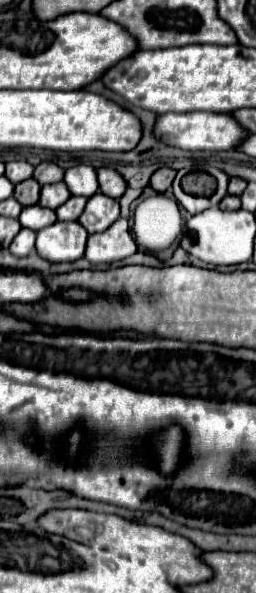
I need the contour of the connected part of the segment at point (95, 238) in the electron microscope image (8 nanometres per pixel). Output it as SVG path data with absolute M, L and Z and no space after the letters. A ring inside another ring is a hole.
M117 219L107 231L89 235L85 259L91 263L113 263L133 255L135 251L137 245L129 233L127 219Z

